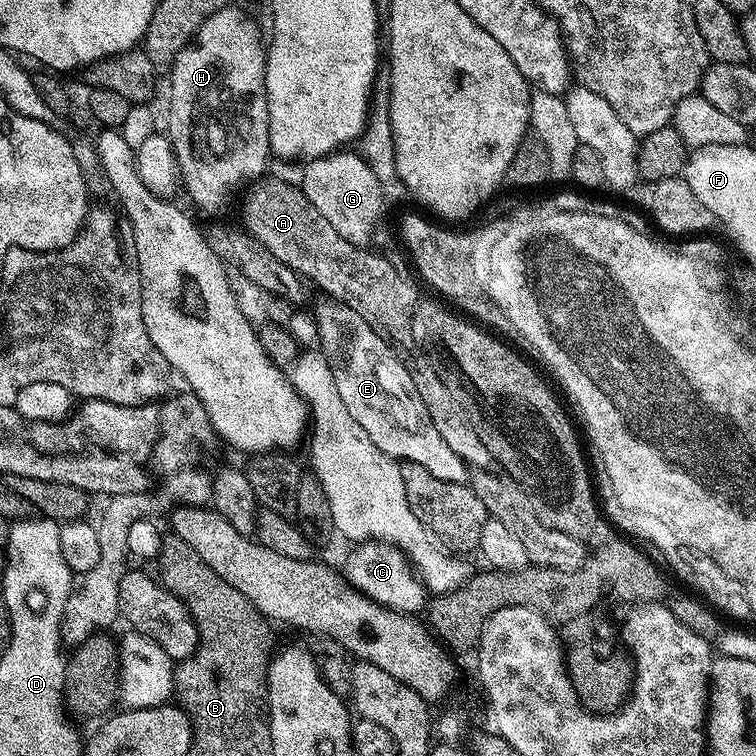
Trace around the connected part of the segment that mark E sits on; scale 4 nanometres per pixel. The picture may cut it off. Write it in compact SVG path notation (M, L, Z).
M336 298L325 299L314 309L320 331L318 344L328 359L338 394L342 402L346 402L346 410L350 410L354 422L370 434L370 440L378 450L393 460L409 460L418 466L426 466L436 478L468 484L469 467L454 450L450 450L450 446L446 446L446 442L442 442L442 434L438 434L426 410L426 402L422 402L418 386L414 386L414 378L397 349L368 324L358 310Z

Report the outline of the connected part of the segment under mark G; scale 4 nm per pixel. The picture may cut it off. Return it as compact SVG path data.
M337 150L307 161L303 168L302 187L306 198L318 206L318 214L322 214L322 218L326 218L326 222L330 222L330 226L334 226L334 230L351 244L367 245L380 220L384 196L380 193L382 183L366 161L355 151Z

